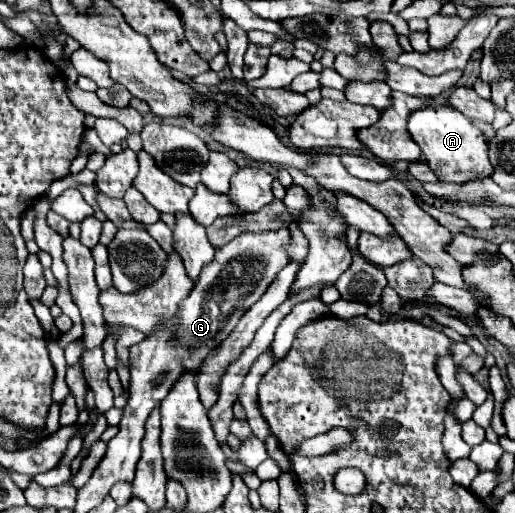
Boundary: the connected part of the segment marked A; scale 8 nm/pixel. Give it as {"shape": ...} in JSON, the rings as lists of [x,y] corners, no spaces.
{"shape":[[[431,104],[409,116],[407,124],[413,140],[419,144],[425,162],[441,182],[469,182],[491,176],[493,166],[487,156],[487,142],[481,130],[449,104]]]}

